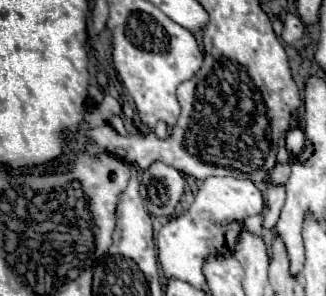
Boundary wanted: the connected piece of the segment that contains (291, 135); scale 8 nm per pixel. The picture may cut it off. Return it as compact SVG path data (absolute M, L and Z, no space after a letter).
M291 129L287 132L286 146L289 153L293 154L294 157L298 156L304 148L305 135L303 131L298 129Z

